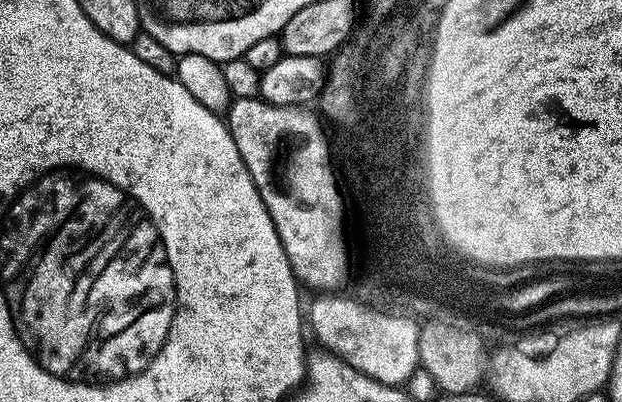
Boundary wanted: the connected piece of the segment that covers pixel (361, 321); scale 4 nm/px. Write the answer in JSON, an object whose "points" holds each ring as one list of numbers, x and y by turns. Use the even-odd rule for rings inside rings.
{"points":[[321,294,307,308,307,324,313,327,322,349,332,352,355,370,375,378,375,382,404,385,417,368,415,364,416,340,413,323,402,318,393,318,380,307,370,306,352,295]]}

